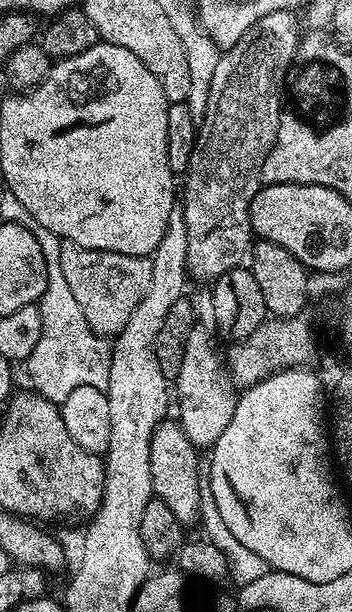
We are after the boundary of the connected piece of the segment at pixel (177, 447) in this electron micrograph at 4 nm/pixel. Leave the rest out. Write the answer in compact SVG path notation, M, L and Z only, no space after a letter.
M162 421L151 437L151 481L153 493L179 517L183 525L196 524L201 517L203 463L197 460L199 448L187 437L180 422Z

